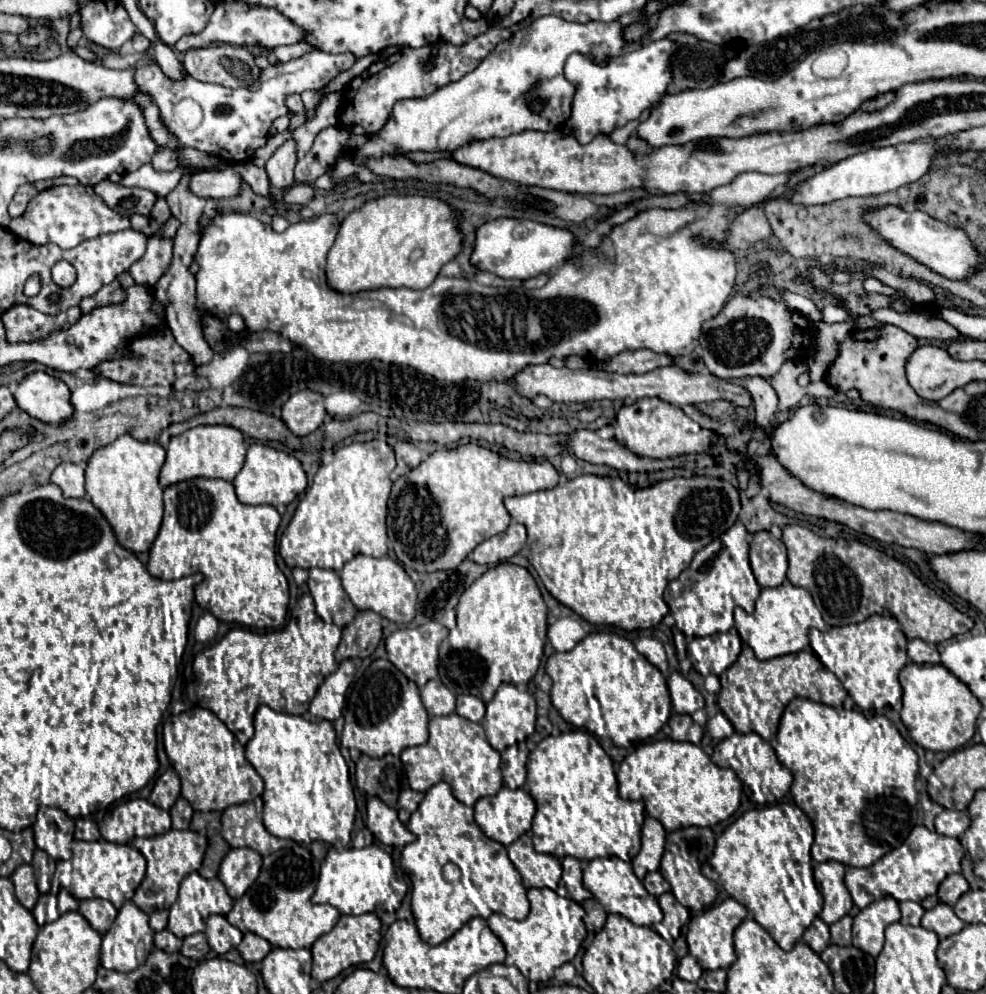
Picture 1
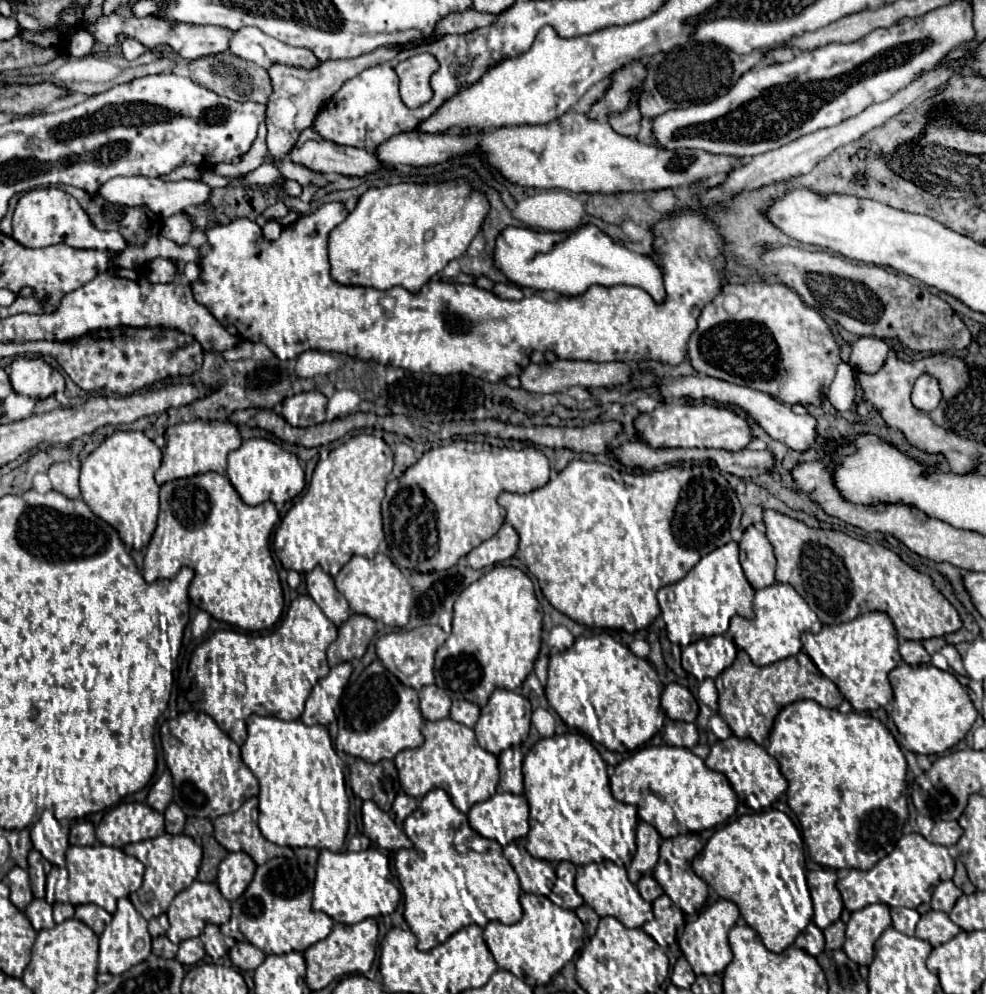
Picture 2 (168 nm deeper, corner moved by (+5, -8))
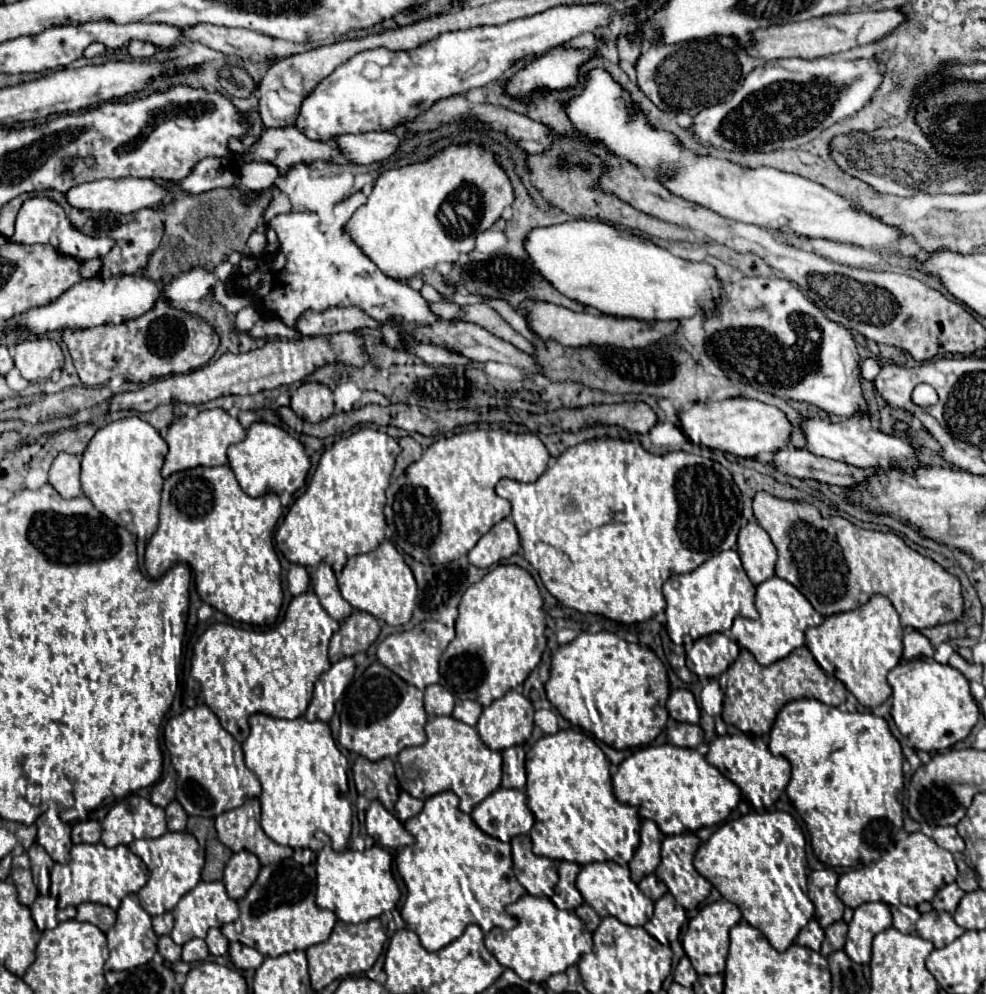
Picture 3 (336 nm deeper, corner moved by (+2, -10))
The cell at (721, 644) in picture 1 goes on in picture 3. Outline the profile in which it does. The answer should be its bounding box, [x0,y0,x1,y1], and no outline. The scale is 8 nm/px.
[686,633,740,677]

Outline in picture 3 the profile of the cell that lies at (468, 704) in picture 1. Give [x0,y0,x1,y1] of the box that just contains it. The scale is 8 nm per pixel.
[453,700,483,726]

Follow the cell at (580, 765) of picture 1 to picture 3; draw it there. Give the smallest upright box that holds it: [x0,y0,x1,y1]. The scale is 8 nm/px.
[525,730,641,866]

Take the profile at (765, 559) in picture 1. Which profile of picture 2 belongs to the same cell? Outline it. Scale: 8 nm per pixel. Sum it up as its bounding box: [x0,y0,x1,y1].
[740,526,776,590]

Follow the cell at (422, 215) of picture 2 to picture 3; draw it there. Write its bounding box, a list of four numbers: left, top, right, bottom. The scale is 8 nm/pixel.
[347,144,513,278]

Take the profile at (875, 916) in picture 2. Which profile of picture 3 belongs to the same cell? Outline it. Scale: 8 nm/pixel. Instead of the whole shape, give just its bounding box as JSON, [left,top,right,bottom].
[845,902,891,964]

